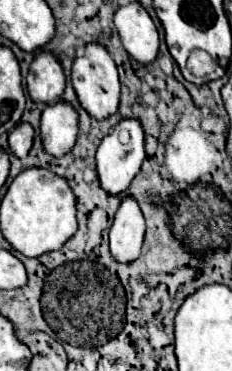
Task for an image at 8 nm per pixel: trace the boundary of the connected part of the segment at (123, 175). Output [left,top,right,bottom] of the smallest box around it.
[97,120,145,196]

